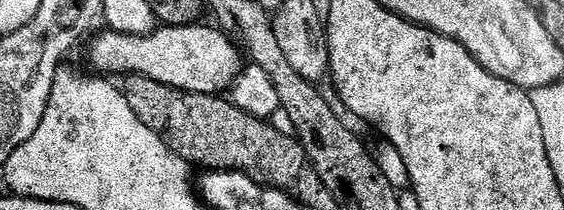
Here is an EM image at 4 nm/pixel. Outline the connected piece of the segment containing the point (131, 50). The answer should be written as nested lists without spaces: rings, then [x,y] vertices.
[[[162,25],[149,35],[125,35],[119,31],[103,30],[89,40],[90,63],[95,67],[91,68],[102,77],[143,75],[158,82],[160,86],[188,93],[218,95],[229,92],[244,67],[243,56],[232,42],[231,36],[223,33],[217,26],[200,26]]]

